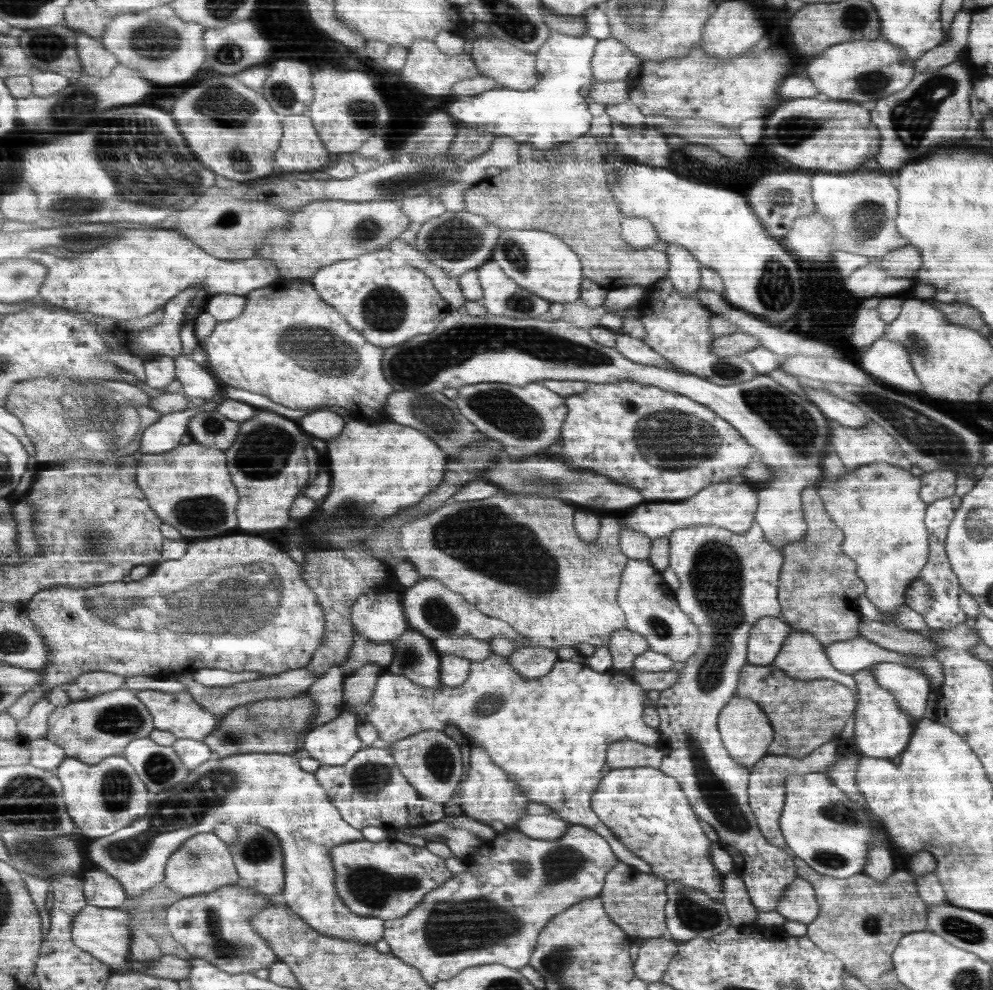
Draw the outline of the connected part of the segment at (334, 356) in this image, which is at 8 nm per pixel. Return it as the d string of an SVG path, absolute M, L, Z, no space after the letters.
M274 284L249 293L245 296L244 314L230 322L218 323L202 346L223 384L262 394L289 409L335 410L343 407L352 413L351 416L366 423L385 422L389 418L383 410L384 402L395 388L382 370L380 360L384 348L367 342L366 336L352 328L340 312L323 302L311 284L300 288L283 288Z

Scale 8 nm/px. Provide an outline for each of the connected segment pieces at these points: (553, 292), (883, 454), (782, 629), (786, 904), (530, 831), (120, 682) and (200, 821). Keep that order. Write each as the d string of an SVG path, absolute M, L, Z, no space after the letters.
M501 229L491 258L508 278L543 300L564 304L574 303L579 298L583 280L580 258L563 240L548 231Z
M833 422L831 426L829 446L836 452L842 464L850 471L868 464L885 463L898 466L902 470L910 472L913 464L903 452L903 448L889 435L882 426L876 422L868 422L864 428L848 428L848 426L838 426L838 422Z
M780 617L760 618L748 636L747 663L754 666L768 666L778 655L782 641L790 635L790 627Z
M796 878L783 892L784 896L780 897L775 911L787 921L802 922L808 926L819 916L819 902L810 883Z
M538 814L538 816L523 816L515 830L530 838L554 840L564 836L570 824L557 816Z
M87 672L80 675L76 682L67 686L73 702L91 699L104 693L125 688L127 676L115 672Z
M256 752L256 754L230 756L224 759L215 757L211 762L200 766L200 769L193 771L191 776L177 788L154 796L153 802L149 814L140 821L126 826L116 834L98 838L98 842L94 839L90 840L92 846L89 846L89 858L97 868L107 871L107 874L116 878L125 887L130 898L140 898L148 890L164 885L172 855L196 834L214 833L220 824L234 824L238 828L258 824L268 827L270 831L276 833L278 839L284 840L280 845L284 850L286 885L283 887L283 893L278 897L283 904L286 904L294 914L298 914L308 926L312 926L312 930L324 936L334 936L346 942L356 942L366 946L375 946L383 940L383 934L386 932L383 920L354 914L335 890L336 870L332 866L331 850L342 843L362 840L364 835L356 827L344 822L337 809L331 804L327 792L319 786L313 774L300 769L299 756Z

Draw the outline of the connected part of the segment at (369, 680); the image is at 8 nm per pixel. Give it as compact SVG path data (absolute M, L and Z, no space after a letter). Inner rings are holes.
M366 663L362 669L347 675L344 679L344 698L341 710L356 711L372 700L372 693L381 674L386 670L380 663Z

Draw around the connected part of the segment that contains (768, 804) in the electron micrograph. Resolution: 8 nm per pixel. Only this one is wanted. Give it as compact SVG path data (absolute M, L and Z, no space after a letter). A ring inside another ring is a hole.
M833 740L818 748L815 753L807 758L796 759L769 755L760 764L752 766L750 770L750 788L747 790L747 795L750 799L750 806L752 812L754 812L756 823L759 824L759 830L763 832L764 838L767 838L768 842L772 842L774 846L780 846L782 850L787 850L787 844L779 826L779 819L786 798L785 781L796 774L824 773L824 771L827 771L827 766L832 765L836 756L839 756L838 750L839 744L836 740Z

